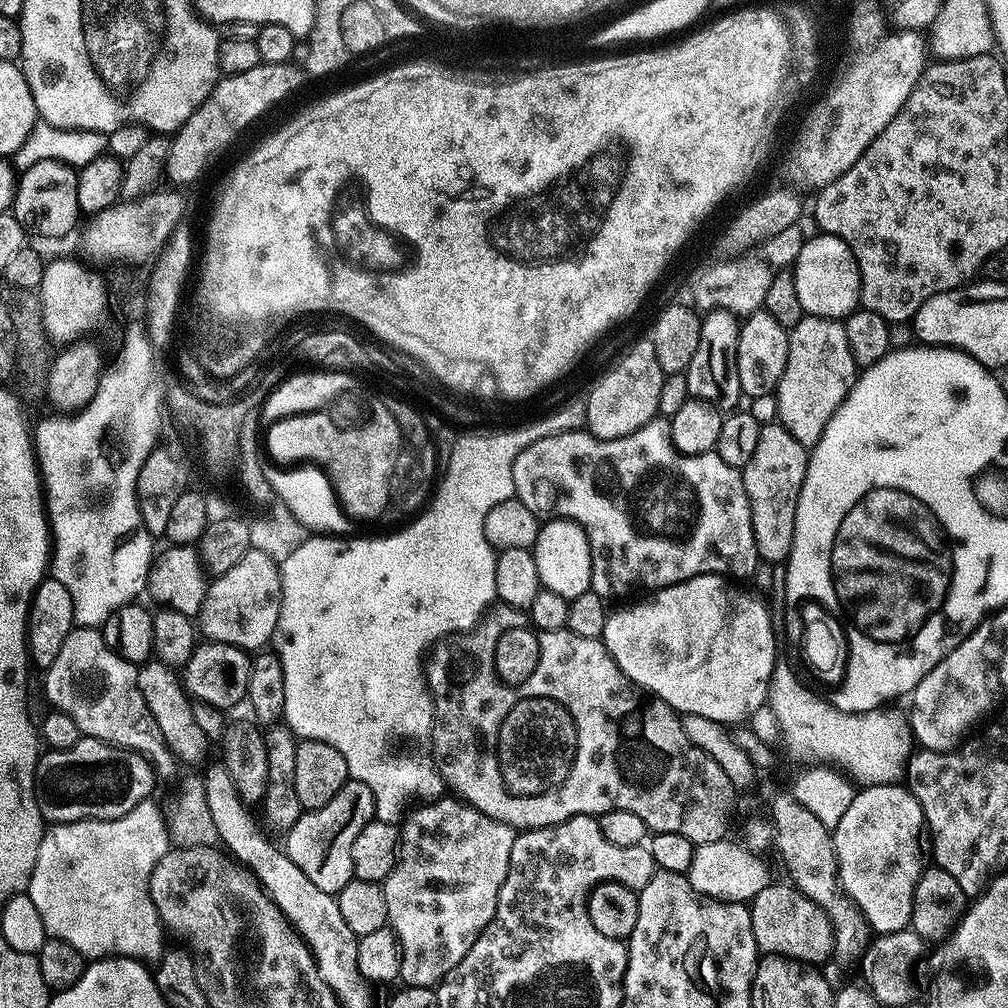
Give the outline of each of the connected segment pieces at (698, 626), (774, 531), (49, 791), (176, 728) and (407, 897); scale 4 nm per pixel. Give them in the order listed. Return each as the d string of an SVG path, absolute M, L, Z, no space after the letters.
M702 574L689 580L683 580L677 584L671 584L665 588L655 589L645 600L640 600L637 604L628 604L625 608L609 611L604 627L603 642L606 650L614 658L614 662L626 674L626 678L633 680L639 688L644 688L647 692L652 692L658 698L675 710L677 714L702 715L703 718L712 719L718 724L731 726L751 721L754 710L758 710L768 703L768 687L772 681L772 671L776 669L778 657L776 657L776 632L772 629L772 616L768 613L768 608L756 596L751 596L744 588L739 588L739 583L721 575Z
M779 422L762 424L754 455L742 470L746 498L750 502L756 554L761 561L773 566L783 565L792 552L798 498L802 494L809 455L809 449L803 448L794 434L787 432Z
M84 736L69 748L45 751L36 763L40 813L52 824L122 818L153 795L152 776L154 769L151 763L139 752Z
M153 658L137 667L136 677L138 690L142 690L142 698L146 698L150 714L154 714L158 728L162 730L169 748L183 763L184 760L188 764L198 763L207 754L210 741L202 726L198 726L198 721L194 718L193 701L184 691L177 669L170 668L162 661Z
M452 794L433 798L403 817L400 828L400 855L391 874L382 882L388 903L388 924L400 943L400 980L407 987L435 988L470 954L470 946L486 930L498 906L502 882L506 882L510 852L517 829L487 816Z

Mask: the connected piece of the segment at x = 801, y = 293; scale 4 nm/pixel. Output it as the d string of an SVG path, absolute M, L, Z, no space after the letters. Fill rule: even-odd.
M827 234L815 235L805 239L792 272L798 299L802 302L802 310L809 316L843 321L861 307L858 262L842 238Z

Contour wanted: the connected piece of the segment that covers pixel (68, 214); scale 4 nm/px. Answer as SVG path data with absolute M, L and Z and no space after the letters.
M44 160L21 171L16 181L16 197L10 209L24 227L25 233L36 236L64 236L82 216L78 206L78 172L62 161Z

